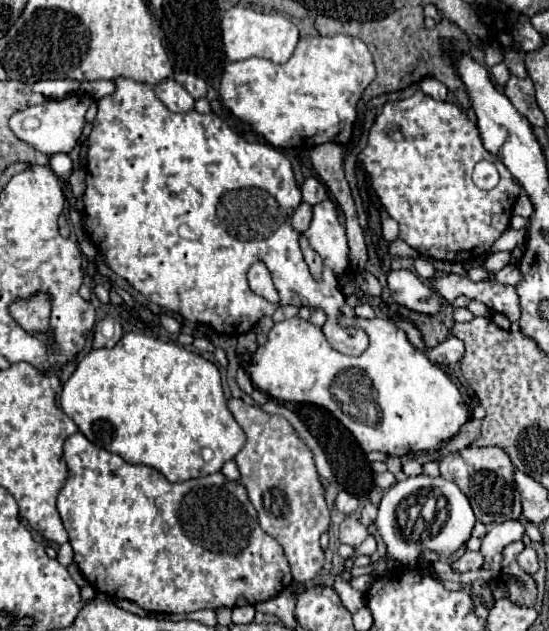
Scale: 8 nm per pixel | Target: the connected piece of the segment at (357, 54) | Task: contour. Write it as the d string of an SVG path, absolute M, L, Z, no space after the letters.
M311 36L301 38L293 56L285 64L275 64L265 58L247 58L241 62L229 62L221 78L223 104L243 122L247 122L257 134L261 134L275 148L313 148L317 144L335 142L347 144L357 120L357 102L363 90L375 80L373 56L365 42L355 36Z

